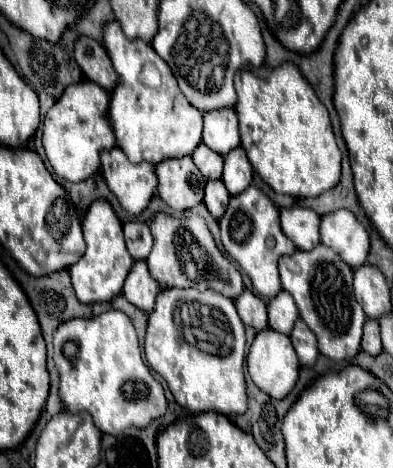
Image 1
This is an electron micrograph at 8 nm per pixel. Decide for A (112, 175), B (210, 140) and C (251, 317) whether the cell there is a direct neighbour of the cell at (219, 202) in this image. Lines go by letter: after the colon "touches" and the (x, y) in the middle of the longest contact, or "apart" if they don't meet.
A: apart
B: apart
C: apart

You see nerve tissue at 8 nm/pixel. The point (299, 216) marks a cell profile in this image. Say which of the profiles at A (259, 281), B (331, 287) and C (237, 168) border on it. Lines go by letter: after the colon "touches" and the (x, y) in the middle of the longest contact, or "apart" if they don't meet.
A: touches (284, 232)
B: touches (308, 250)
C: apart

